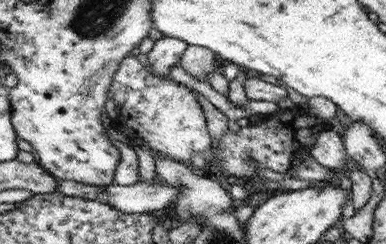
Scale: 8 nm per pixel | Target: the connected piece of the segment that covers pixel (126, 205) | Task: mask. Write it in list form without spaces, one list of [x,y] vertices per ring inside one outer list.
[[[159,179],[153,183],[139,181],[126,186],[114,182],[104,186],[98,200],[112,205],[123,213],[148,213],[167,207],[179,194],[178,187],[163,183]]]

